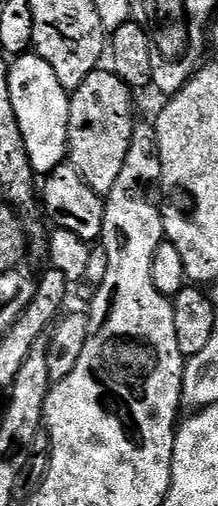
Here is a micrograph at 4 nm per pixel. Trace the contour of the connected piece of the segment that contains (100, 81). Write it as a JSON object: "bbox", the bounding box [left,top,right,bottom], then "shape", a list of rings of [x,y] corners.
{"bbox":[67,68,138,196],"shape":[[[97,68],[82,80],[78,89],[71,91],[70,94],[70,124],[68,125],[68,157],[67,161],[78,172],[94,192],[101,196],[107,196],[118,184],[118,176],[122,176],[122,168],[126,164],[126,156],[132,147],[132,137],[136,131],[138,115],[132,107],[132,97],[134,91],[127,86],[119,76],[108,68]]]}

